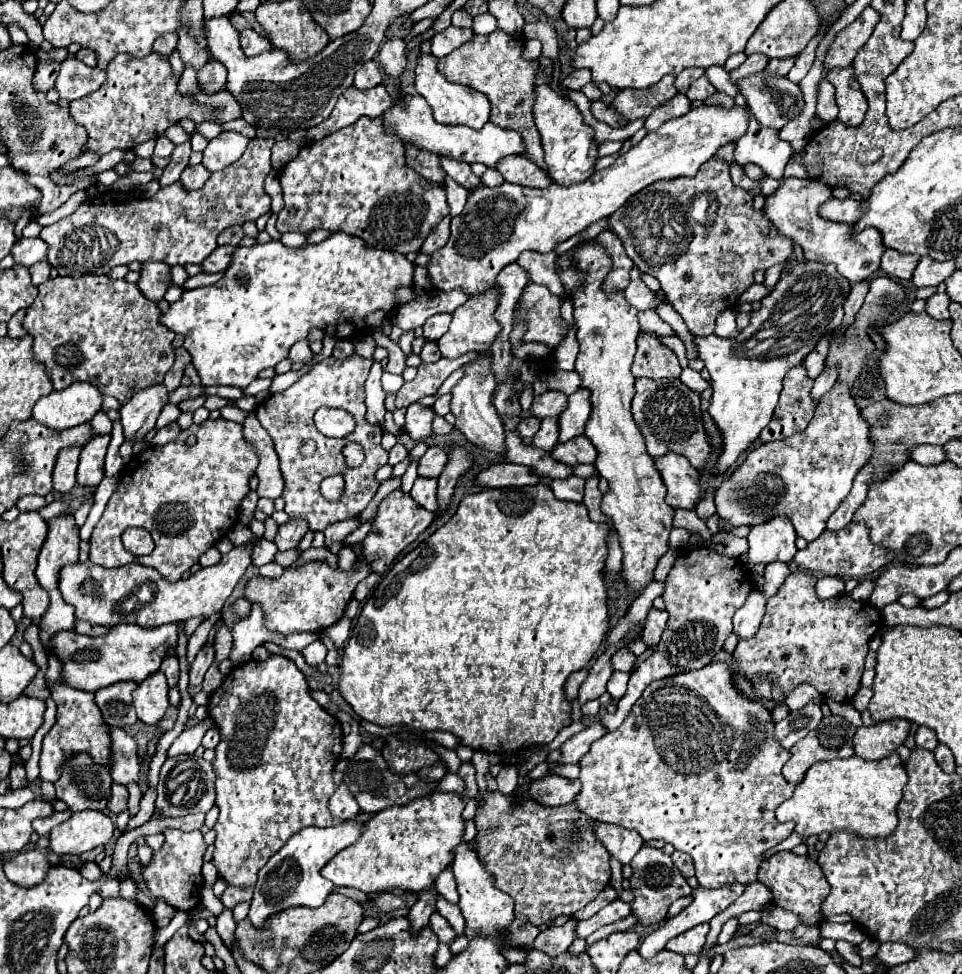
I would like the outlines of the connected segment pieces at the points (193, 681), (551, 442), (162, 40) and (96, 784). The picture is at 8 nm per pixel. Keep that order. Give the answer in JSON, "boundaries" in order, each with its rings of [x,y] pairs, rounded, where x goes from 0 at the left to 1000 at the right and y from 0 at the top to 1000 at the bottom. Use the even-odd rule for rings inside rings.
{"boundaries":[[[[212,662],[206,668],[206,672],[204,672],[204,677],[202,677],[200,685],[198,685],[198,705],[206,705],[212,699],[212,691],[220,683],[220,679],[222,679],[222,664]]],[[[578,428],[563,430],[563,438],[561,438],[561,443],[555,447],[553,457],[572,465],[572,461],[576,461],[578,455],[580,455],[580,430],[578,430]]],[[[170,34],[160,42],[160,52],[166,54],[168,59],[177,59],[177,54],[183,50],[185,36],[183,34]]],[[[87,773],[75,777],[64,792],[64,798],[56,804],[58,818],[67,822],[75,833],[100,831],[110,833],[114,818],[114,792],[98,785]]]]}

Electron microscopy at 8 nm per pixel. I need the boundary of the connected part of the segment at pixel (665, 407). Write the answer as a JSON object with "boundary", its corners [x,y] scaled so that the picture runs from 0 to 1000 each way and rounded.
{"boundary":[[[672,387],[663,389],[661,406],[657,410],[657,426],[669,447],[674,465],[678,469],[686,469],[692,467],[694,463],[701,463],[711,467],[719,475],[719,479],[723,482],[732,479],[738,467],[738,455],[730,438],[728,406],[717,401],[707,389],[694,389],[694,391],[680,391]]]}

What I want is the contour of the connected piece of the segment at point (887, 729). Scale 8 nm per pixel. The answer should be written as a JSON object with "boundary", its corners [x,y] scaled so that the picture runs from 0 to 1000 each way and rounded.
{"boundary":[[[925,738],[904,746],[894,746],[888,757],[890,775],[896,779],[917,779],[929,773],[944,759],[946,742],[942,738]]]}

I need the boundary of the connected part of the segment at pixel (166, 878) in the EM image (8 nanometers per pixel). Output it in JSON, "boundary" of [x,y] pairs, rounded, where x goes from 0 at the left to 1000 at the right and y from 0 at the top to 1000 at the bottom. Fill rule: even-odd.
{"boundary":[[[170,853],[170,868],[166,874],[158,878],[158,884],[154,888],[148,888],[148,900],[150,909],[154,913],[154,919],[160,923],[173,925],[183,935],[200,935],[208,927],[208,915],[210,915],[210,880],[214,874],[214,866],[208,853]]]}

